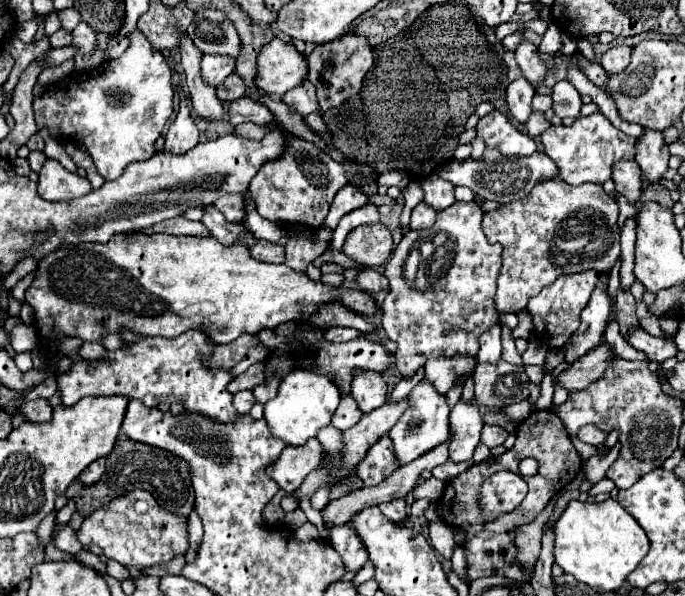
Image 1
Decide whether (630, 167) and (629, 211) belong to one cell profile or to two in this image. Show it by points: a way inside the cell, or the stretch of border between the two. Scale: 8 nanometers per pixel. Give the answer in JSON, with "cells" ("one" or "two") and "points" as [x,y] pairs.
{"cells":"two","points":[[616,192],[624,195],[631,203],[635,203]]}

